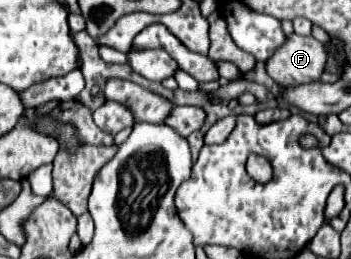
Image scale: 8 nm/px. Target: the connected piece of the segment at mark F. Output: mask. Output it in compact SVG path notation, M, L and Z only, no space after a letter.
M291 33L285 43L265 61L265 69L279 85L301 85L317 81L325 69L323 45L309 37Z

